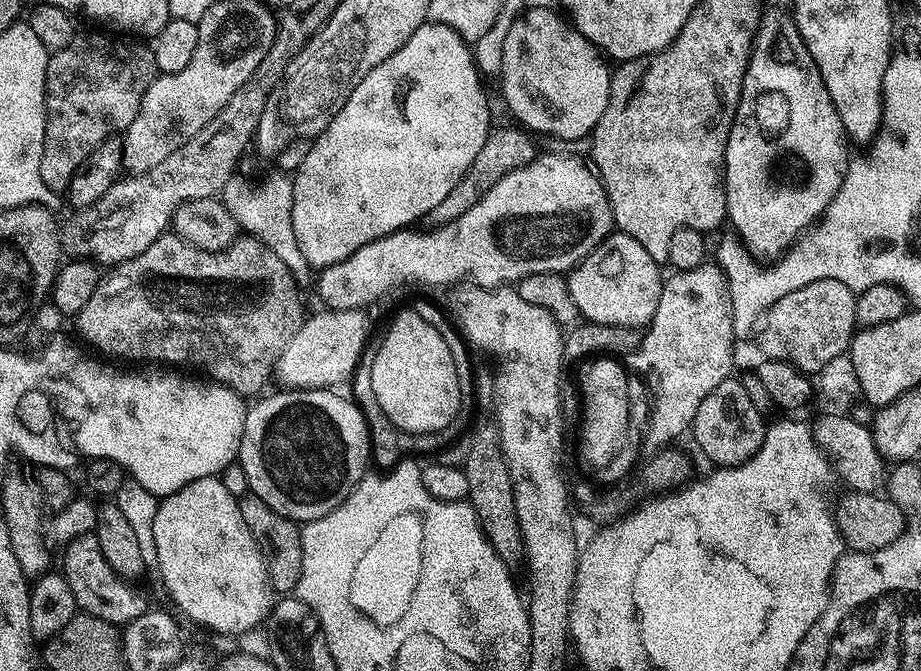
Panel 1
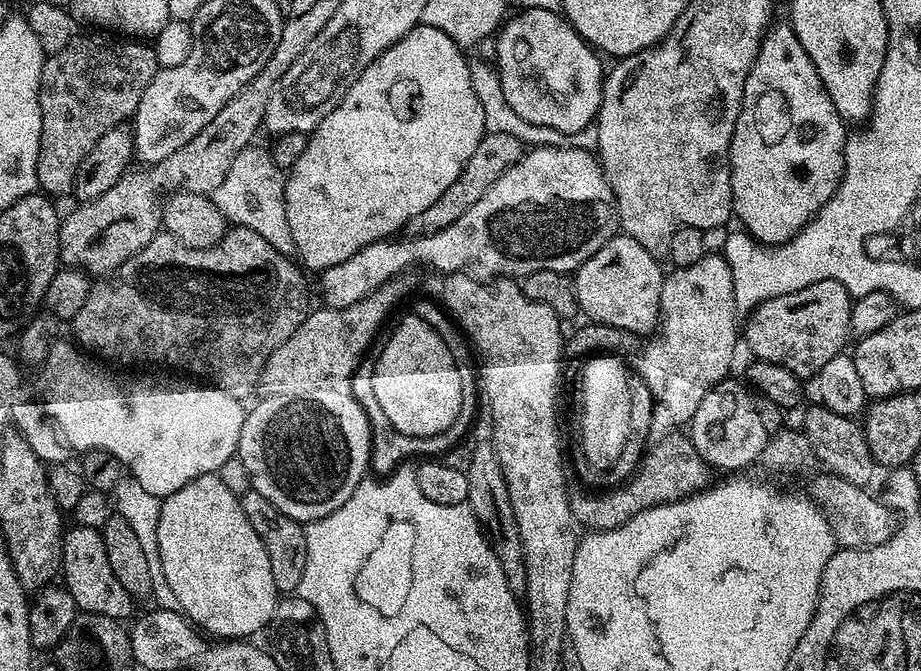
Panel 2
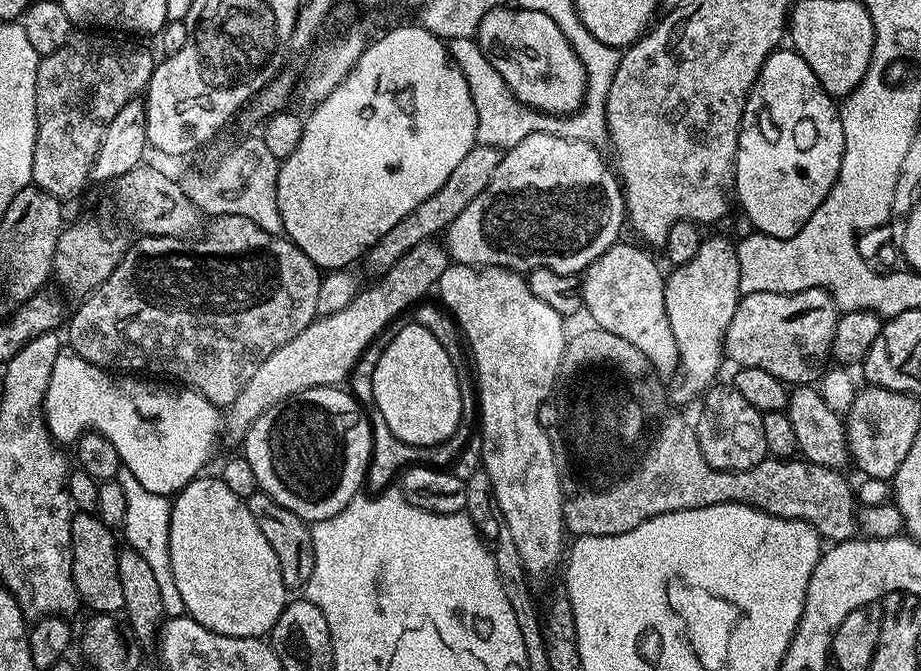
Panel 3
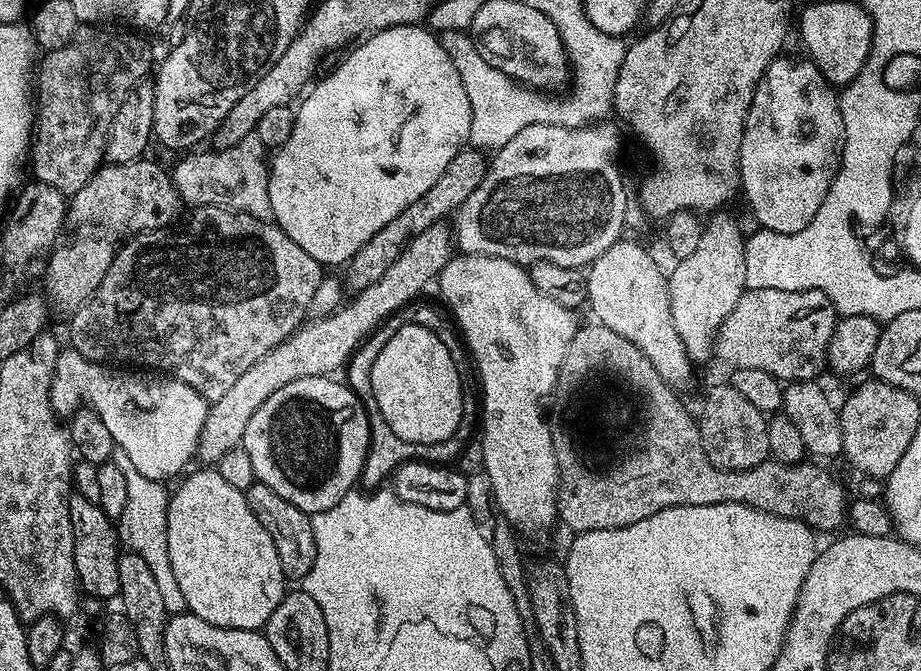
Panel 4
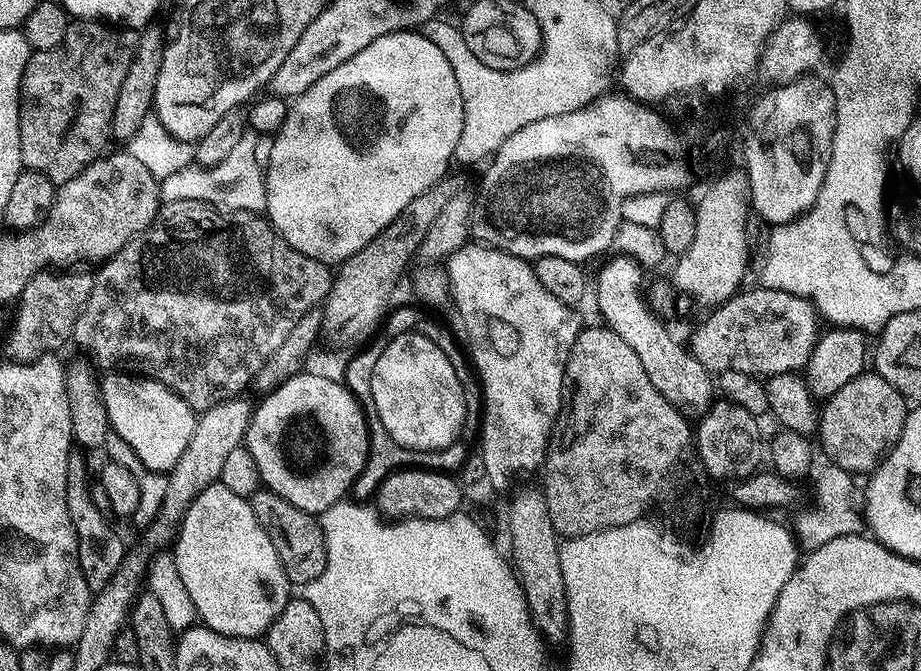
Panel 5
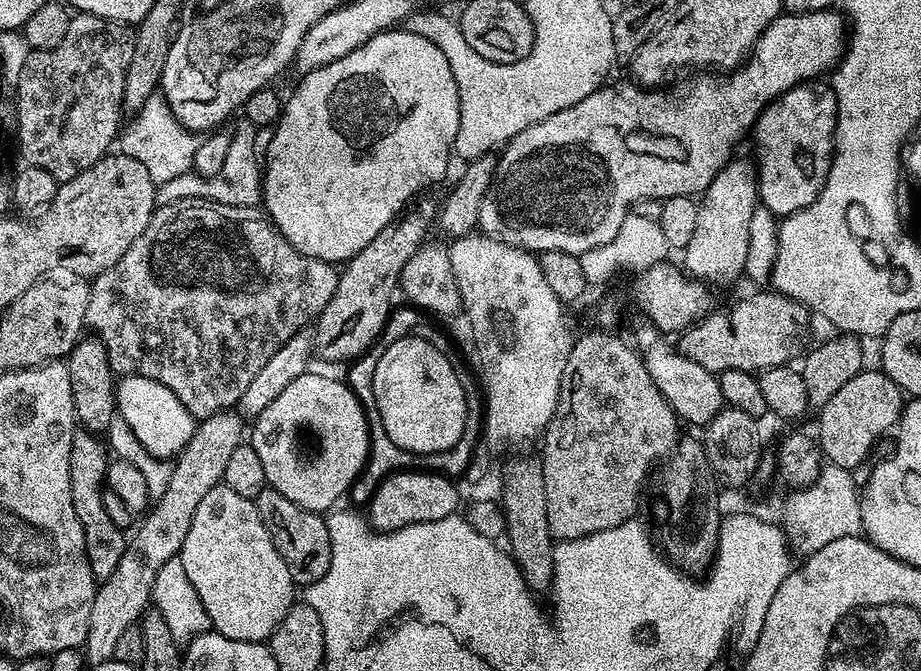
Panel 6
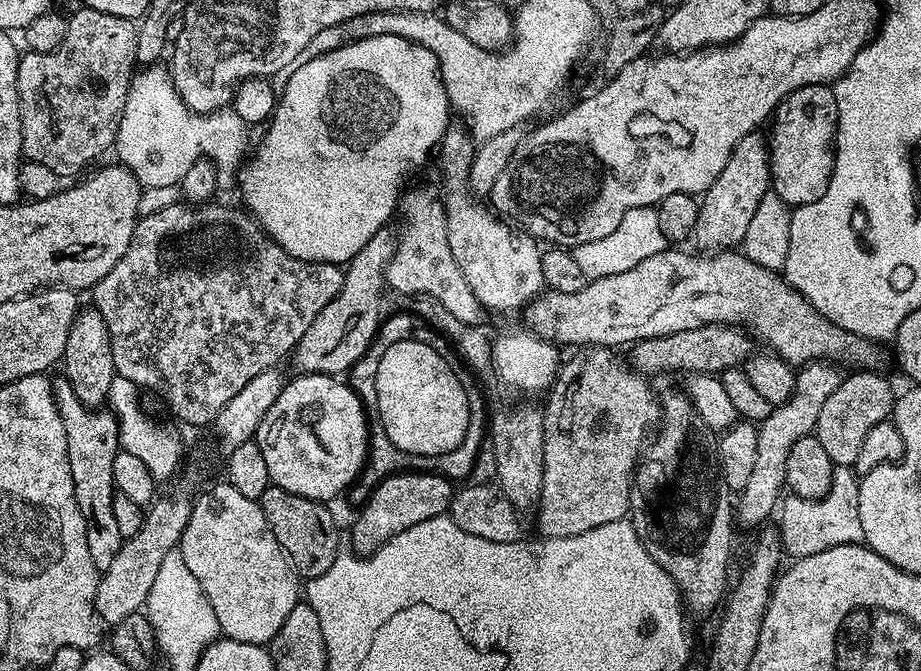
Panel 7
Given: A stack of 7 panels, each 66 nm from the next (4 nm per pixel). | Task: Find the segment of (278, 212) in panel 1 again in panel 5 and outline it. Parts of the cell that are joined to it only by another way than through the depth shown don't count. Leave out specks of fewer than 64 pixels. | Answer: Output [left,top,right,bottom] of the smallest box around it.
[159,144,268,213]

